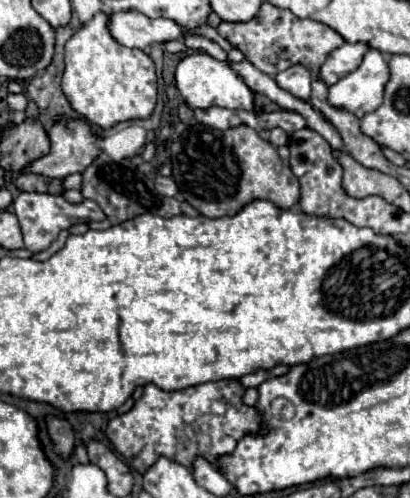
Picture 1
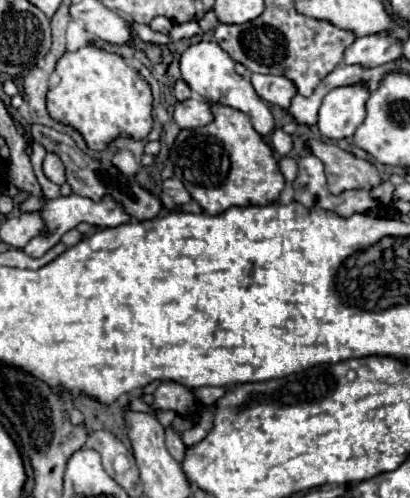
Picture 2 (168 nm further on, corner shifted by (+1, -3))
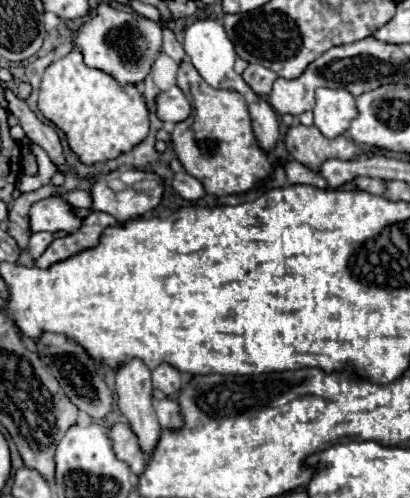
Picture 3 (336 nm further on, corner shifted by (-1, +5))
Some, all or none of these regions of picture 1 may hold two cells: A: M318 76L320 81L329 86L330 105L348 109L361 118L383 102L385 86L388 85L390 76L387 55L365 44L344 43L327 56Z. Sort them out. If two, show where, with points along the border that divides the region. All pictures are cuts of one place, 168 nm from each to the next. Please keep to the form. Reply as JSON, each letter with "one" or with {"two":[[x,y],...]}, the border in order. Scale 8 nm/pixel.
{"A":{"two":[[369,47],[361,57],[361,62],[355,68],[345,73],[329,86]]}}

